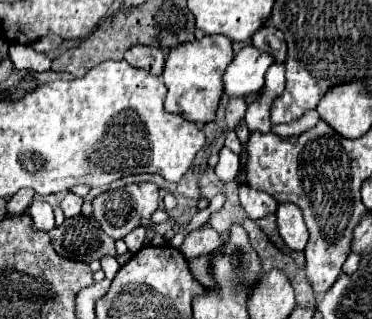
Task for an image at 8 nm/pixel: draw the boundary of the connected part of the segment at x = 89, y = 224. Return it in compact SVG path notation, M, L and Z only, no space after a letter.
M78 215L66 219L64 225L50 231L50 243L54 251L72 261L90 263L104 255L116 255L114 239L110 239L94 217Z

